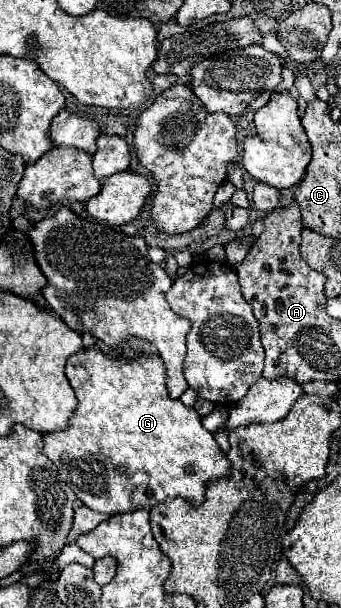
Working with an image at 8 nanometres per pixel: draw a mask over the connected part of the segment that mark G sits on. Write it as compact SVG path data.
M87 346L67 358L65 376L79 400L65 430L43 434L43 454L57 466L61 480L91 510L119 514L153 508L167 496L183 496L199 506L205 500L205 484L229 474L231 462L219 450L211 432L201 426L195 408L171 400L165 388L163 360L155 354L135 358L111 358L97 346Z

